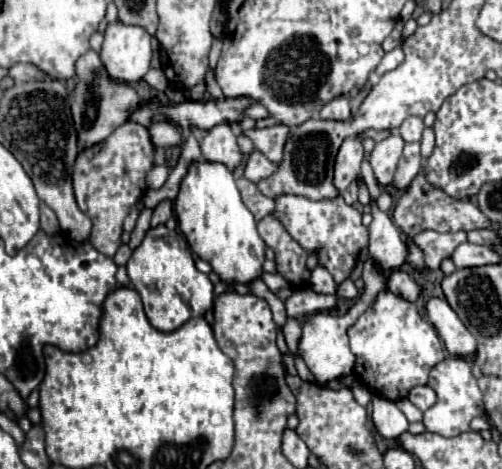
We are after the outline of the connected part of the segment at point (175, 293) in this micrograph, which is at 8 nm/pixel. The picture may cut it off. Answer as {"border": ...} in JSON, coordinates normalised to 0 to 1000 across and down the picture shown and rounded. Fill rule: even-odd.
{"border":[[[329,478],[293,490],[285,516],[265,533],[265,546],[253,559],[253,584],[265,614],[285,635],[297,687],[321,708],[353,704],[376,678],[408,674],[408,665],[424,652],[424,606],[388,571],[369,503],[337,490]]]}

